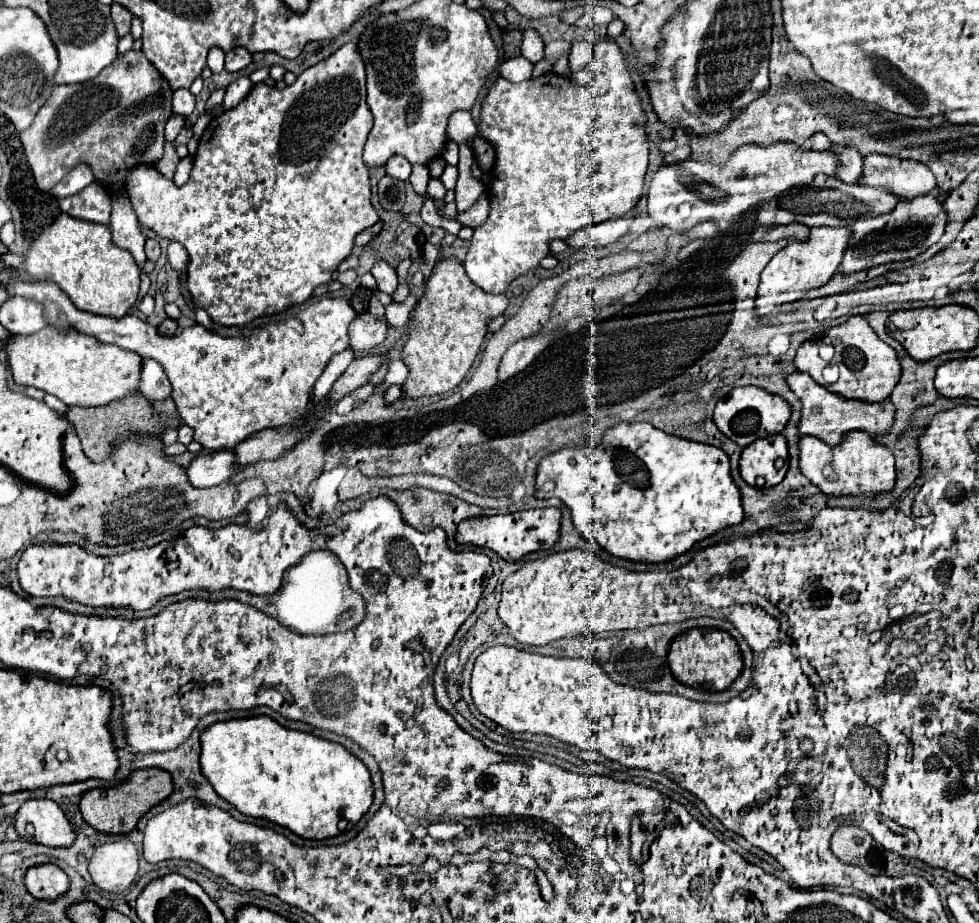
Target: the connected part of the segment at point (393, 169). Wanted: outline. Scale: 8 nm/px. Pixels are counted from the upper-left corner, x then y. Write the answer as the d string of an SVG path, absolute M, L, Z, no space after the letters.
M396 155L396 157L388 159L388 163L386 163L386 173L396 179L402 179L402 181L406 181L410 177L410 169L412 169L410 161L402 159L402 155Z

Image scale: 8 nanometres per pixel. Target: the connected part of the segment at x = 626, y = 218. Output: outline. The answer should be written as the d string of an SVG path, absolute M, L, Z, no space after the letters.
M626 213L626 215L622 215L622 219L608 219L606 223L582 227L566 243L574 249L580 249L580 247L606 247L606 245L618 241L624 233L628 233L628 229L634 221L636 221L636 215Z

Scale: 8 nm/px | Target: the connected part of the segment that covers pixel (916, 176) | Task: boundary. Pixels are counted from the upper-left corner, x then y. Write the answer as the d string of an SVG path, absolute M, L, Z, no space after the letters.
M872 153L864 161L864 177L862 185L884 187L894 191L900 199L914 199L920 195L928 195L936 189L936 179L932 171L912 159L898 159Z

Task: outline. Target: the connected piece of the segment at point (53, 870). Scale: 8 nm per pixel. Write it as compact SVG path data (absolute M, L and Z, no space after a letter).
M54 863L28 867L24 875L24 883L26 889L32 893L32 897L36 899L56 899L58 895L68 891L66 873Z

